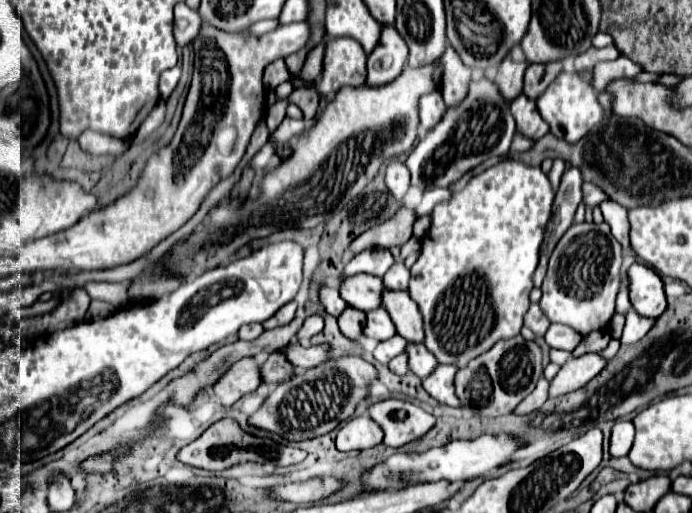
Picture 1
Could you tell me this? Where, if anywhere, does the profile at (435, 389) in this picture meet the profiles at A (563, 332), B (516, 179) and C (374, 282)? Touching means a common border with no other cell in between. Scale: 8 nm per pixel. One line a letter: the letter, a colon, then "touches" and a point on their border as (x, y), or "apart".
A: apart
B: touches (449, 364)
C: apart

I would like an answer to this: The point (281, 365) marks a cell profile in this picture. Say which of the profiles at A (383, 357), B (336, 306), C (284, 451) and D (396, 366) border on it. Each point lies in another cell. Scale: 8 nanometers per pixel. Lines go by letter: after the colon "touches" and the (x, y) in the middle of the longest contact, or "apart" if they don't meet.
A: apart
B: apart
C: apart
D: apart

